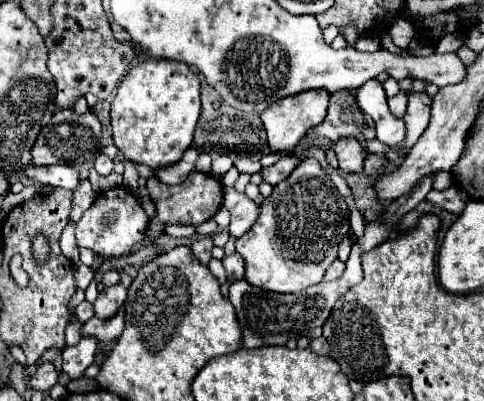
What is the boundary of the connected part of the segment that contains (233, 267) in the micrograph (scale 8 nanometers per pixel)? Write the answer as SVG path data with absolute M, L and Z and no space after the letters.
M234 252L230 256L224 256L222 264L224 264L226 272L228 272L228 278L225 284L221 286L221 293L223 296L228 297L230 282L234 278L244 278L244 260L242 260L242 256L238 252Z

